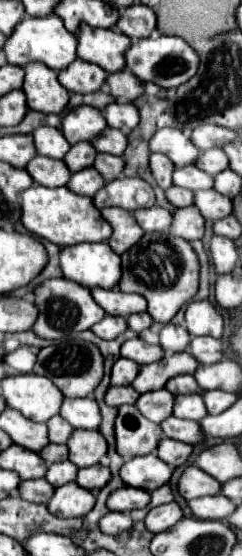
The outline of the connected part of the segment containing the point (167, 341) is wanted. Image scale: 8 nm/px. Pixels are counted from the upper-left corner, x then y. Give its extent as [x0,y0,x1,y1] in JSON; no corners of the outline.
[161,324,191,354]

